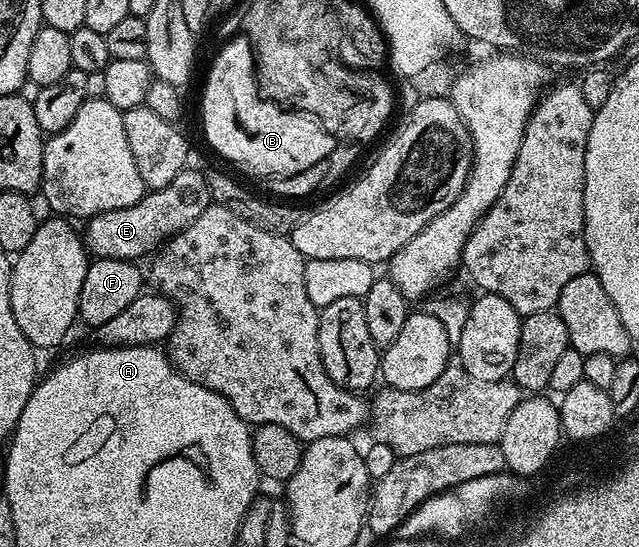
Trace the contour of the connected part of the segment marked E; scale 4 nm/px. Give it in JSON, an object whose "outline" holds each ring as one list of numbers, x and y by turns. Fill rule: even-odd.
{"outline":[[192,170,180,171,178,177,174,177,174,181,170,181,170,185,166,185,160,191,148,191,143,199,139,199,138,202,126,209,112,209,110,213,100,213,87,220,83,224,84,229,82,227,82,238,89,256,98,259,140,261,143,255,149,254,148,256,151,256,153,252,163,247,173,235,177,235,182,229,186,229,198,217,202,217,202,213,206,213,206,209,213,206,214,191,203,174,199,175,198,172]]}

